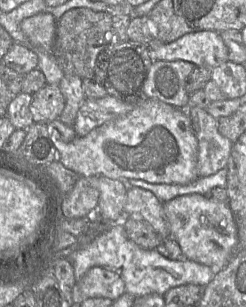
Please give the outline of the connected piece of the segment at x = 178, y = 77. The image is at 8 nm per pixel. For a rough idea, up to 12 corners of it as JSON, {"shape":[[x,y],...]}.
{"shape":[[153,61],[143,97],[187,110],[195,67]]}

